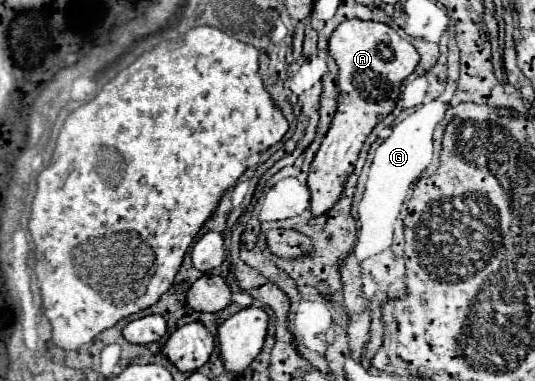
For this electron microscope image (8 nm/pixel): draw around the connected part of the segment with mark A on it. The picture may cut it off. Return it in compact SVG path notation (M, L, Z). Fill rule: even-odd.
M347 19L333 31L329 39L329 55L339 67L339 99L329 131L309 167L307 185L311 191L313 215L323 215L337 203L347 177L355 169L363 141L371 129L395 109L403 79L409 77L419 63L415 47L407 39L401 39L397 31L385 23L361 19Z

